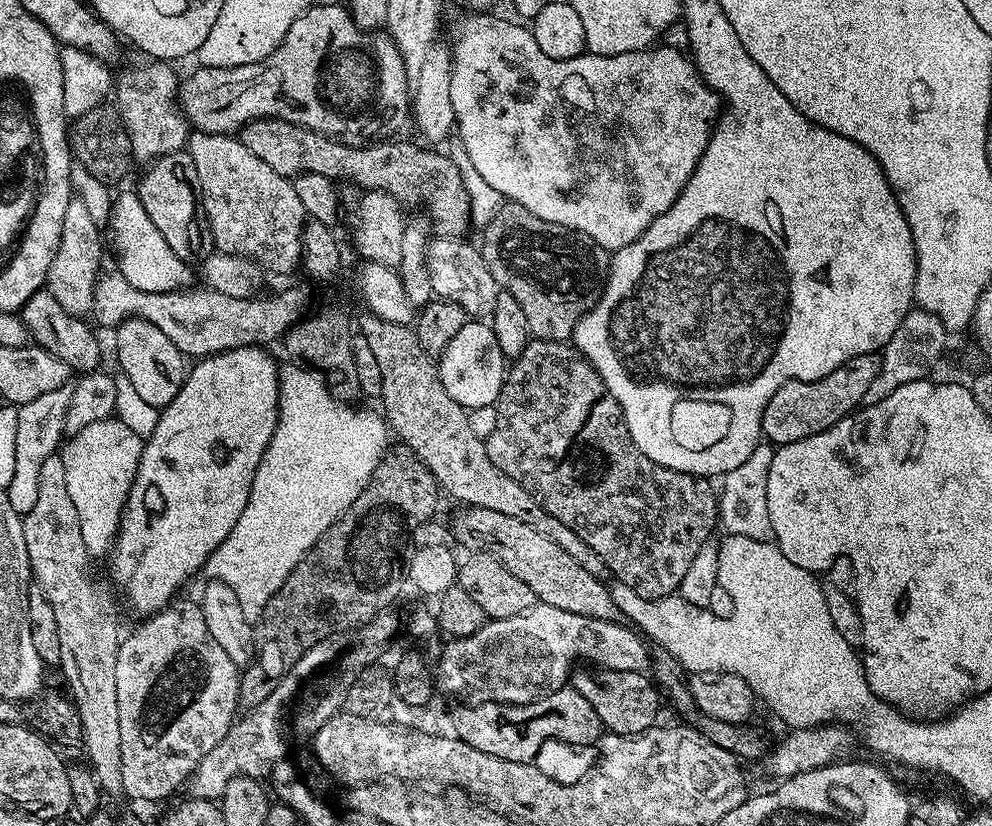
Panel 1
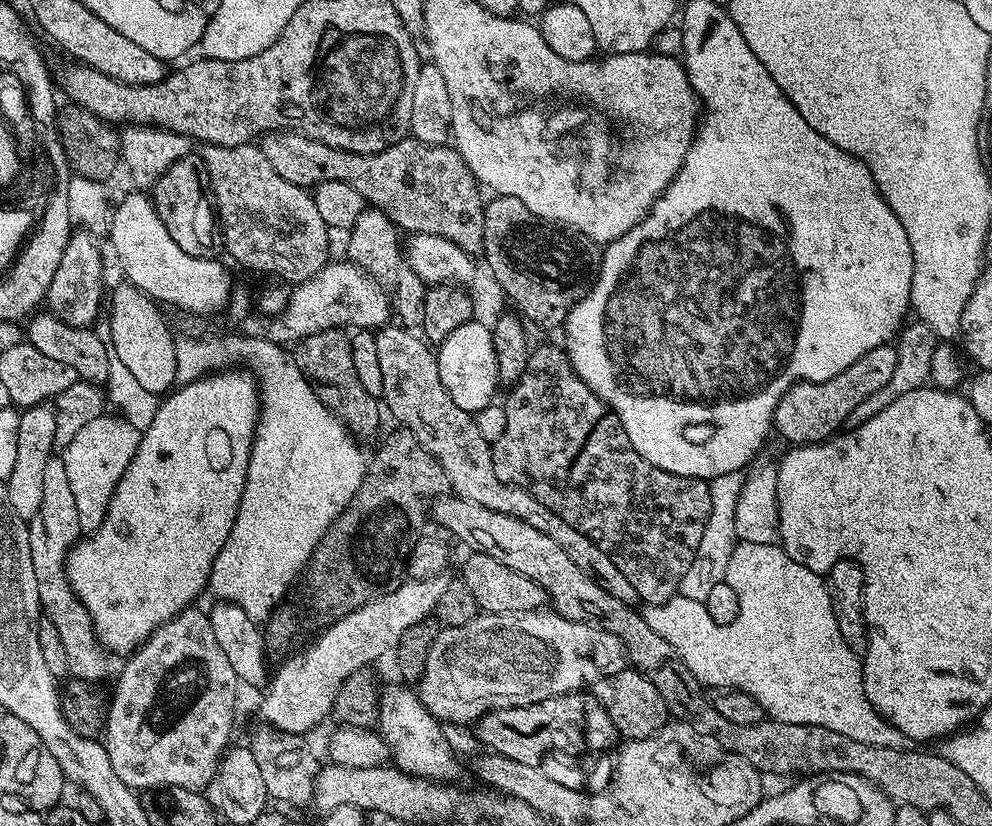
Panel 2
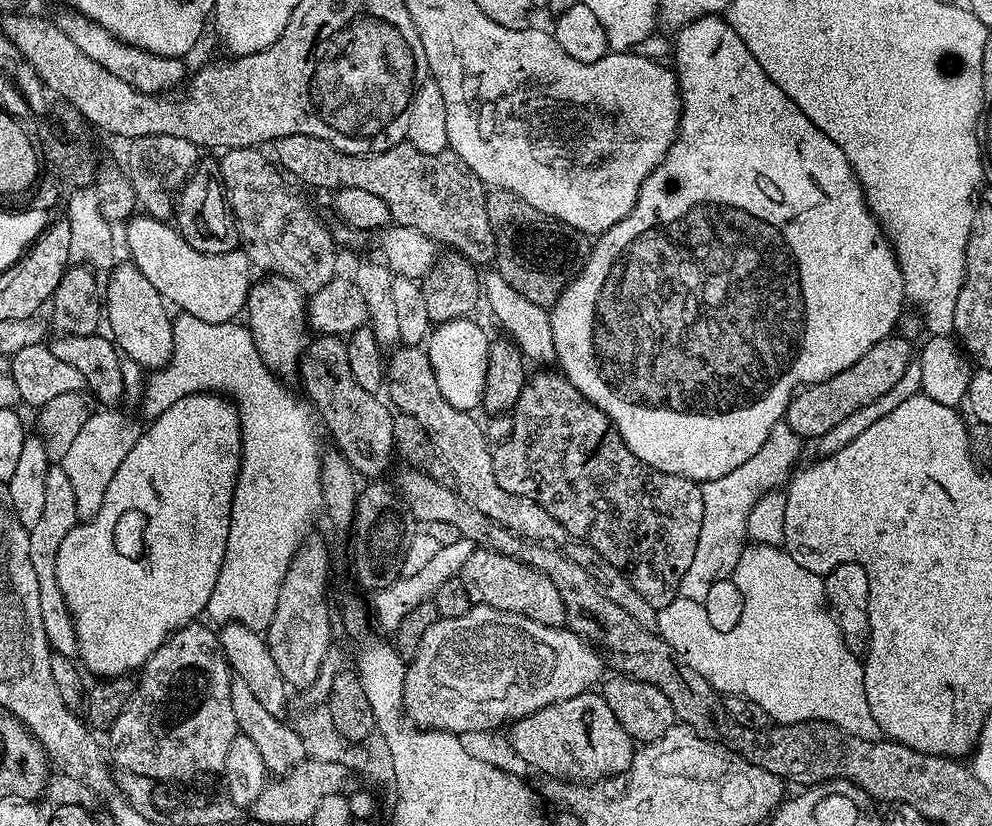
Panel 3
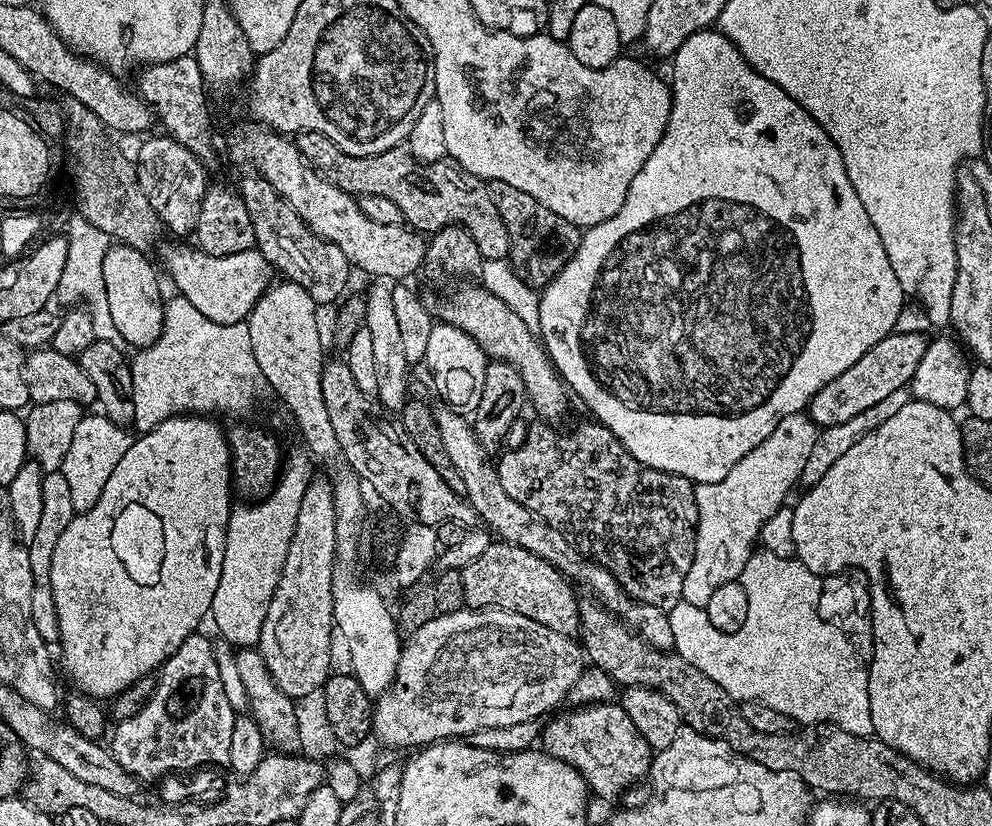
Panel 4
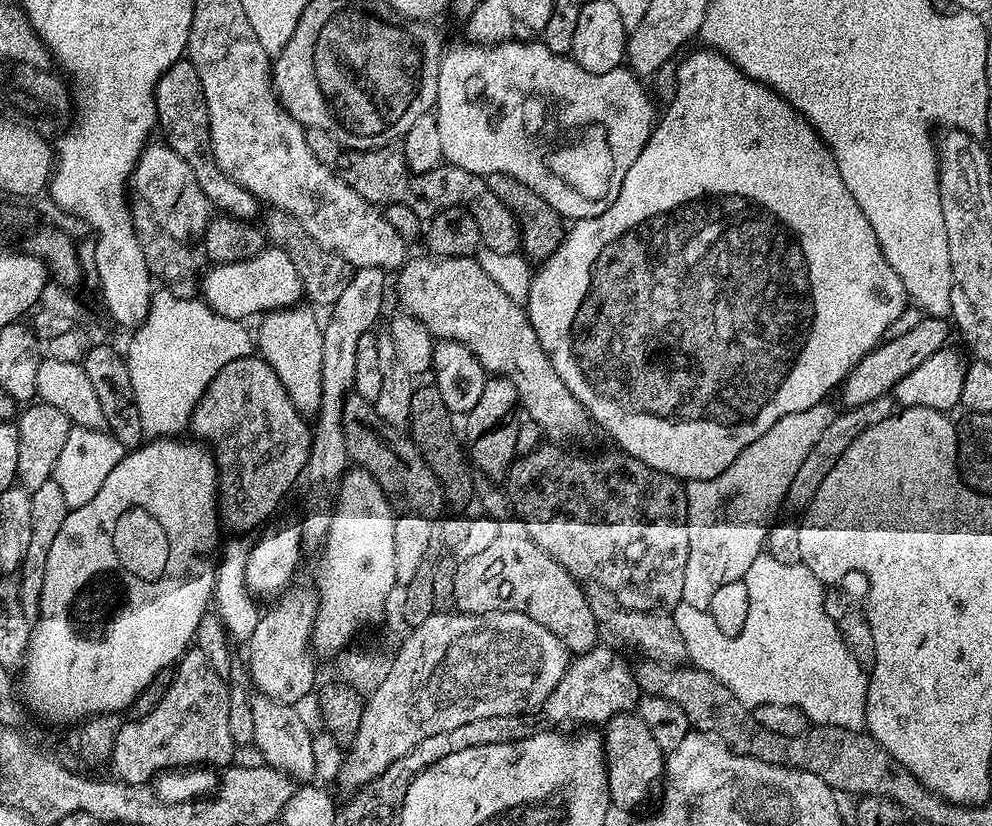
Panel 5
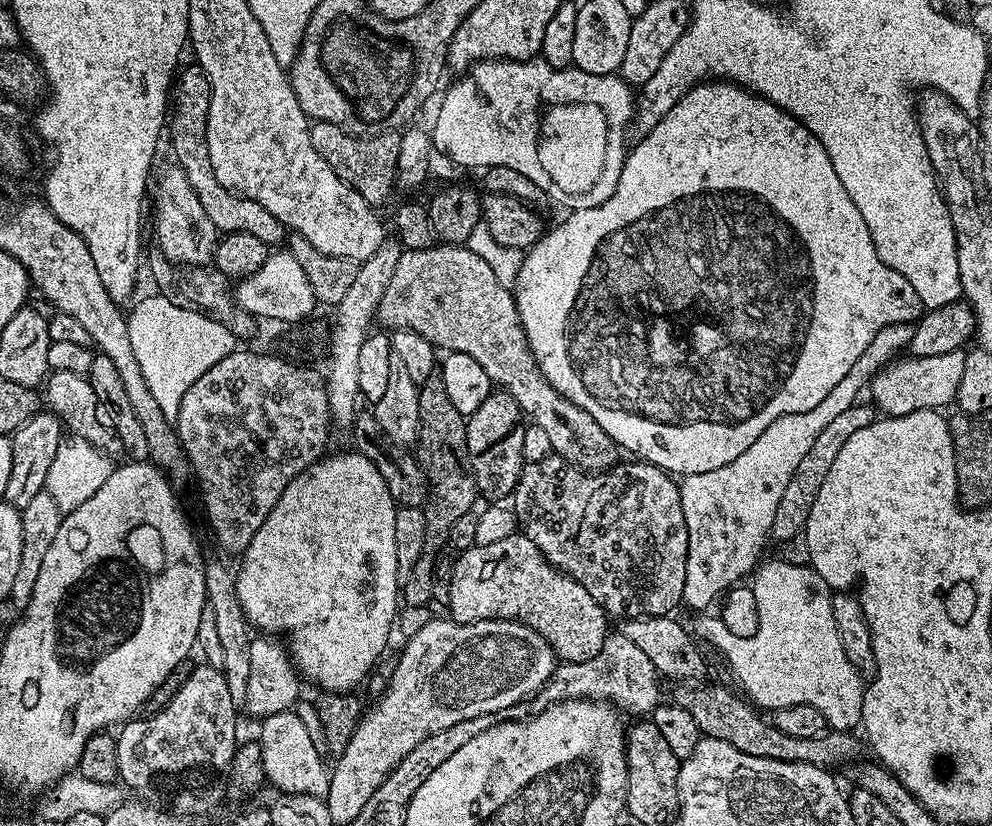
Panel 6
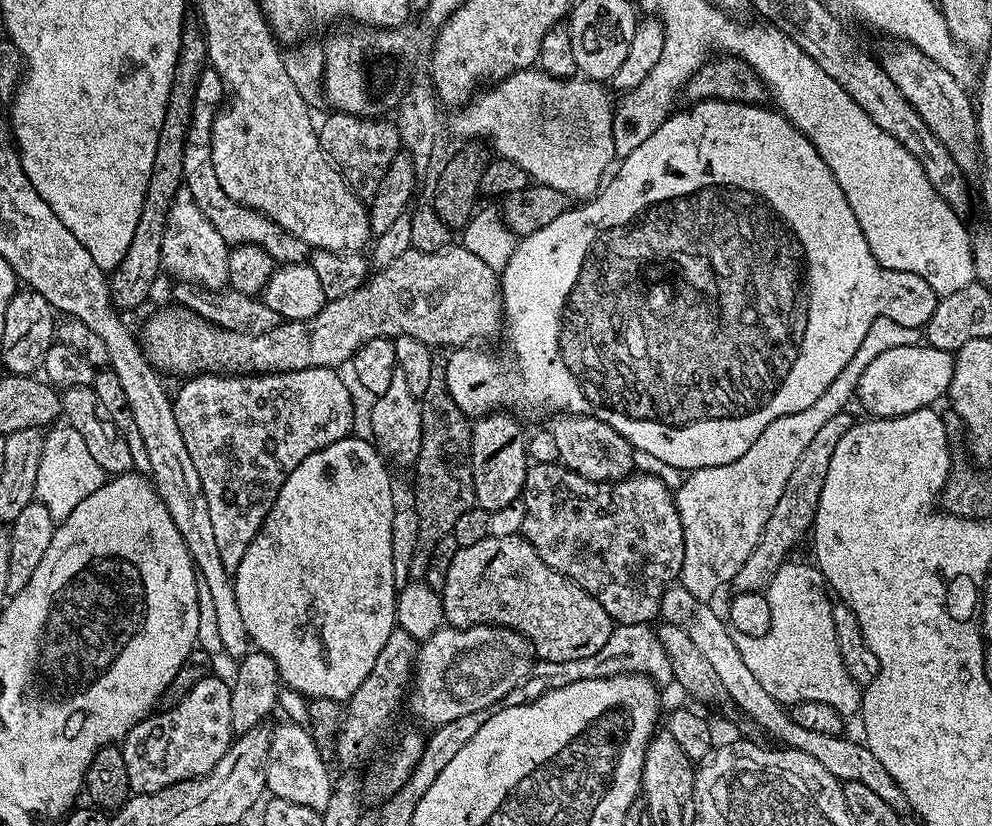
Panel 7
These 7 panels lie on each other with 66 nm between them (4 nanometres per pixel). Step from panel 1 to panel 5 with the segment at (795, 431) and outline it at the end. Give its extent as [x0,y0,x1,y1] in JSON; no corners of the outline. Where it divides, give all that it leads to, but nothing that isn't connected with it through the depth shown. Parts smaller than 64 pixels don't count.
[838,315,950,409]

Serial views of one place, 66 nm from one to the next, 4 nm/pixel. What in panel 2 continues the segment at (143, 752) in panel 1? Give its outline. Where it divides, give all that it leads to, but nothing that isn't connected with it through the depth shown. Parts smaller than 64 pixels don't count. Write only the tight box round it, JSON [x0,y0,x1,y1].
[102,606,238,792]

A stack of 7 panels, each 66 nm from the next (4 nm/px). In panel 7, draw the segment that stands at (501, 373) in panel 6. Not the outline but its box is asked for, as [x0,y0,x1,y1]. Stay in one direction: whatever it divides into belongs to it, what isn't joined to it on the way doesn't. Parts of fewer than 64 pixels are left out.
[142,246,638,482]

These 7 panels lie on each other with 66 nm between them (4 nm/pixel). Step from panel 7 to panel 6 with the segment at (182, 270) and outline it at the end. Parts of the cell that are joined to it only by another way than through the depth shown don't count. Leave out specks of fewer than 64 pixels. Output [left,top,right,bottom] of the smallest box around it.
[156,166,218,266]

